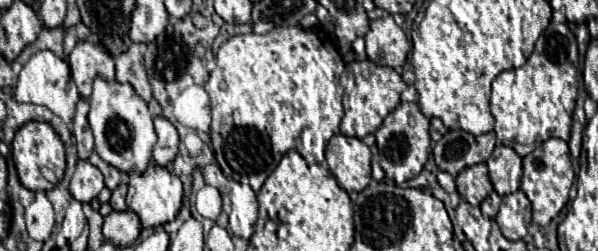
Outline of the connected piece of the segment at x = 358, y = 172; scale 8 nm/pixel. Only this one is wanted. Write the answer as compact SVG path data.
M333 135L325 157L337 183L347 193L359 193L371 181L371 149L357 137Z

